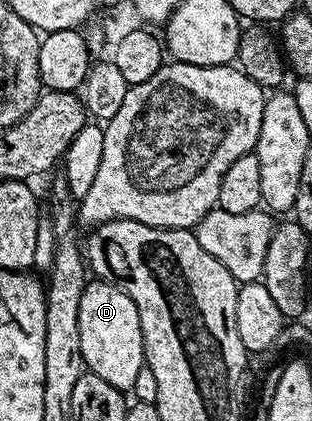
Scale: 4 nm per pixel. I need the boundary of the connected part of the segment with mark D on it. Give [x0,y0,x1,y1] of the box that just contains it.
[80,281,144,392]

